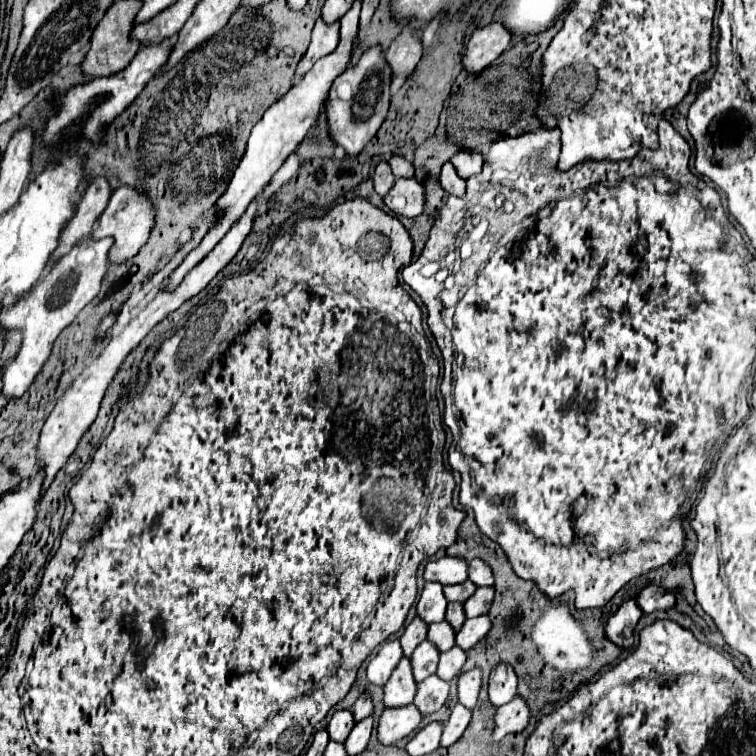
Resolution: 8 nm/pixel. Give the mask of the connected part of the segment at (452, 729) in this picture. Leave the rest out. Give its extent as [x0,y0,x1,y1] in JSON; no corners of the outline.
[441,703,473,747]

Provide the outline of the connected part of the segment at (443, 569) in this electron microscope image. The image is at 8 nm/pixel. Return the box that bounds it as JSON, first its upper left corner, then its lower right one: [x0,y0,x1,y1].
[425,555,469,585]

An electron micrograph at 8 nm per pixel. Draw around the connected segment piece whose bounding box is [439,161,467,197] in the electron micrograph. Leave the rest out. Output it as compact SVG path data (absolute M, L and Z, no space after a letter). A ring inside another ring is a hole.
M445 163L443 169L441 169L441 187L451 193L451 195L457 195L457 197L463 197L465 195L465 185L467 181L463 177L457 177L457 169L453 169L453 163Z

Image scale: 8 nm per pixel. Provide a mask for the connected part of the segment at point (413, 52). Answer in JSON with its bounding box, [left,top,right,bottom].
[385,27,423,79]

